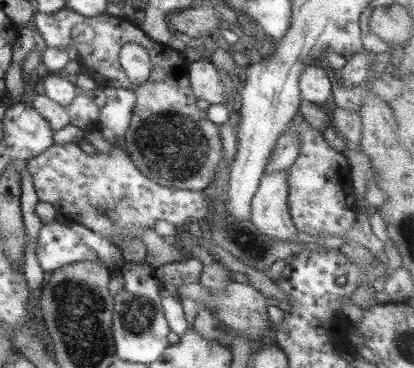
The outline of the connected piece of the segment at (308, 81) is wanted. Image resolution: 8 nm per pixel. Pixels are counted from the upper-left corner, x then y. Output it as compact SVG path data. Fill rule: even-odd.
M322 63L305 66L298 85L302 98L315 104L323 104L333 92L331 78Z

